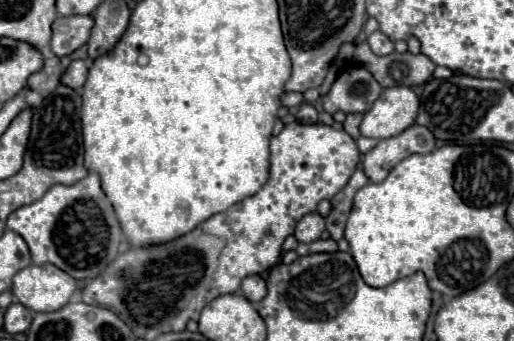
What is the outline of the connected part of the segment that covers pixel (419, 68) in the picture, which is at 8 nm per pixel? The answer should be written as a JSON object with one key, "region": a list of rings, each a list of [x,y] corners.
{"region":[[[366,40],[356,46],[354,62],[370,70],[382,88],[424,84],[430,80],[436,68],[434,62],[424,54],[392,52],[388,56],[376,56]]]}

